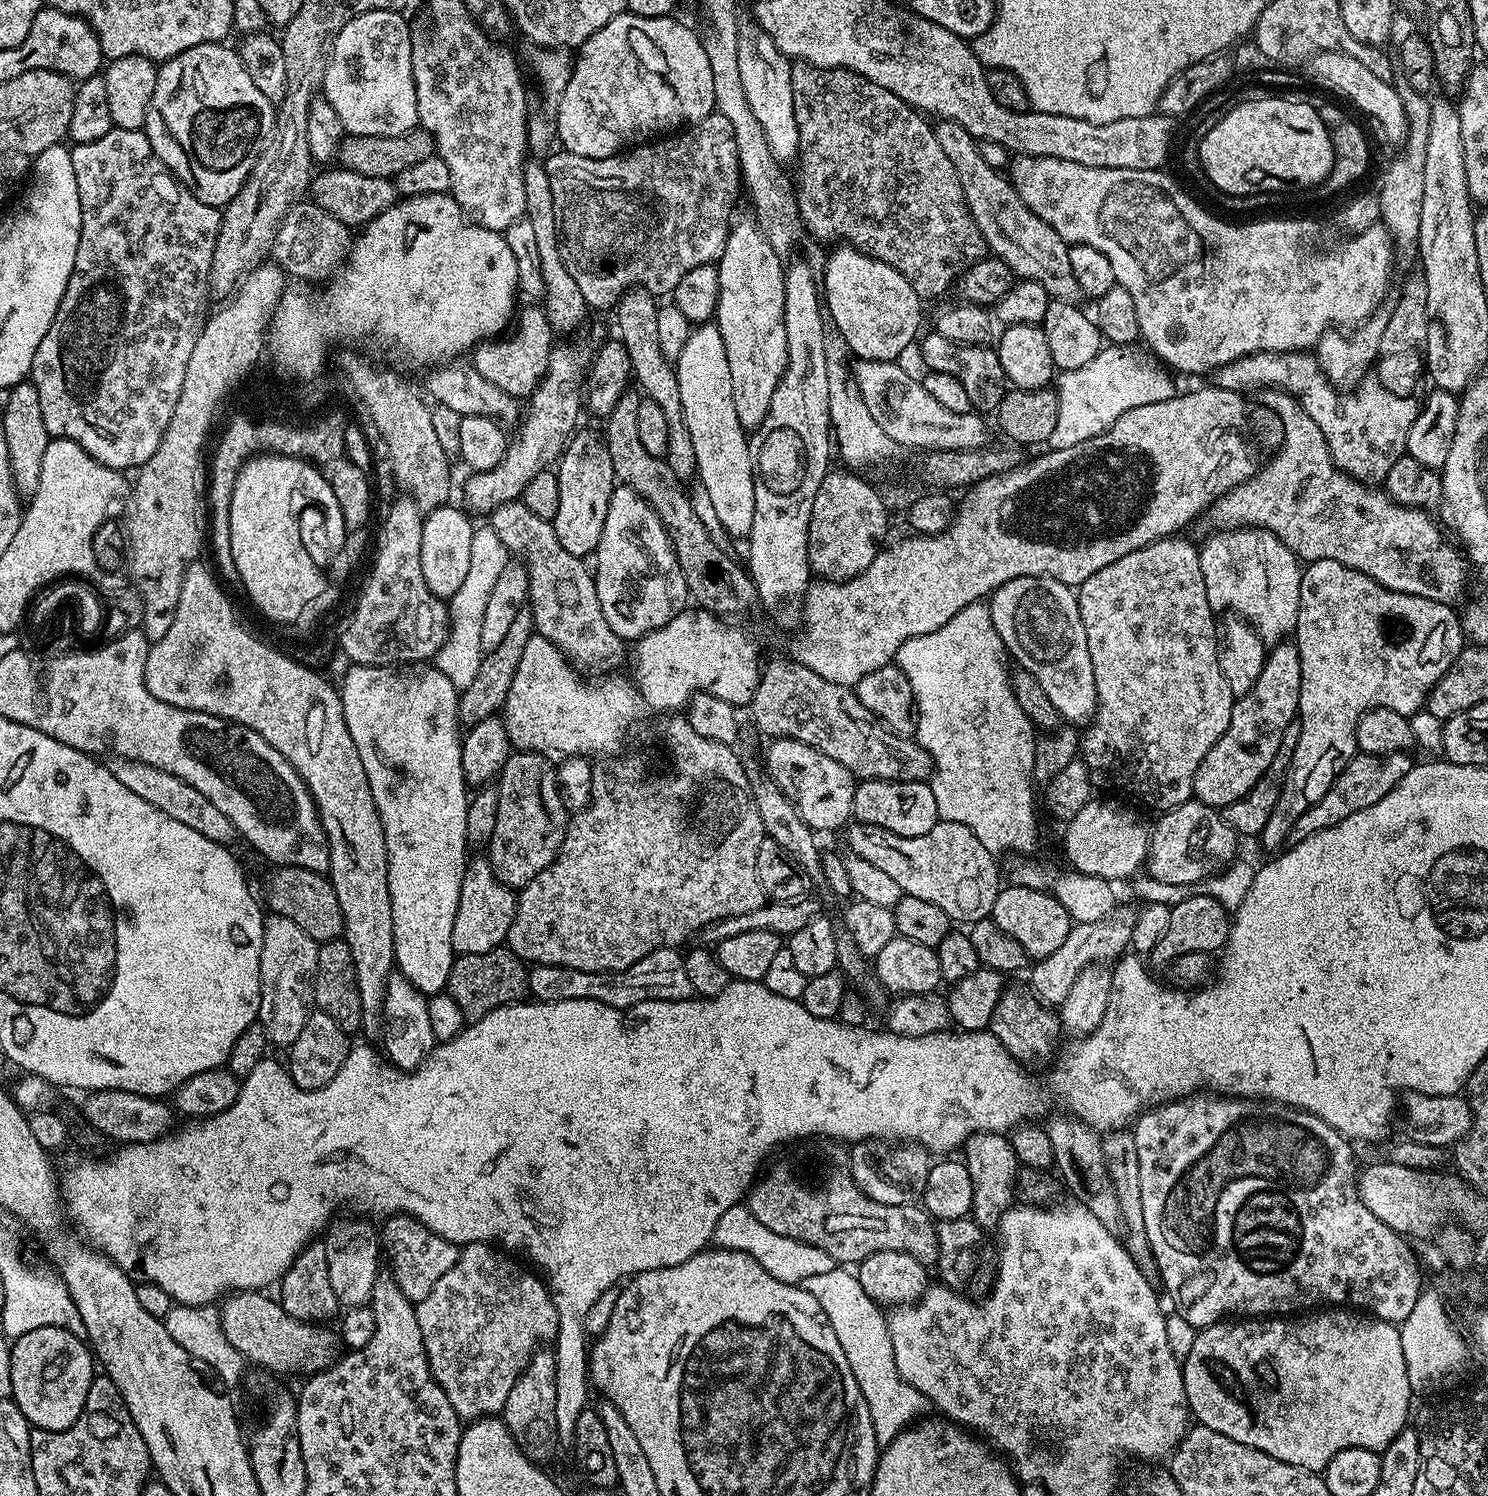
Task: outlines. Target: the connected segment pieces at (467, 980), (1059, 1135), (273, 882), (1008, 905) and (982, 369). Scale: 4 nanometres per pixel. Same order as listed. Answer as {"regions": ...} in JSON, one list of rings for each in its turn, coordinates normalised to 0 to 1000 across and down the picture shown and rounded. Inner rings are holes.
{"regions":[[[[341,632],[333,634],[327,638],[307,638],[304,642],[304,648],[302,648],[300,662],[302,666],[305,667],[305,670],[308,670],[313,682],[323,682],[327,680],[327,678],[329,678],[329,675],[335,675],[337,671],[345,671],[351,669],[356,665],[355,647],[353,642],[346,639],[343,634]]],[[[722,747],[714,748],[705,748],[704,749],[705,751],[703,751],[709,783],[712,783],[716,793],[720,796],[720,801],[722,804],[730,806],[730,809],[733,809],[733,811],[735,811],[735,814],[738,814],[738,817],[743,820],[743,822],[752,824],[755,820],[755,815],[754,809],[751,809],[751,798],[749,798],[749,794],[743,782],[740,757]]],[[[188,579],[183,580],[182,582],[180,589],[177,591],[177,599],[176,598],[181,610],[200,616],[200,619],[203,619],[203,622],[206,622],[206,624],[208,624],[208,627],[213,630],[231,626],[230,606],[227,606],[227,598],[224,598],[224,592],[220,585],[211,582]]],[[[673,593],[665,614],[671,620],[676,622],[676,624],[679,624],[679,627],[681,627],[681,630],[684,630],[684,632],[687,632],[687,635],[690,635],[694,642],[708,638],[708,635],[711,635],[714,630],[716,630],[716,624],[719,624],[720,621],[722,616],[719,610],[710,599],[700,594],[678,593]]],[[[624,221],[618,225],[618,241],[624,249],[638,250],[644,253],[644,255],[651,265],[654,273],[659,277],[669,276],[672,272],[673,266],[679,261],[676,253],[676,247],[673,247],[673,242],[671,239],[669,232],[649,231],[644,229],[638,229],[638,226],[633,226],[628,221]]]]}

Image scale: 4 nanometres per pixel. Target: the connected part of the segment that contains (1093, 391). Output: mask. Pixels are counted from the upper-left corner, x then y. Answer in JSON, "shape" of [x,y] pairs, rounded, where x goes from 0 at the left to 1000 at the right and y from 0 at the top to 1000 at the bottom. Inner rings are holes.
{"shape":[[[758,231],[740,232],[738,237],[733,242],[730,242],[730,245],[712,249],[709,252],[711,283],[704,293],[707,299],[724,298],[724,295],[730,295],[749,285],[757,274],[762,274],[762,271],[773,271],[773,269],[781,269],[791,264],[792,259],[788,257],[787,253],[784,251],[786,249],[771,235],[761,235],[763,234]]]}

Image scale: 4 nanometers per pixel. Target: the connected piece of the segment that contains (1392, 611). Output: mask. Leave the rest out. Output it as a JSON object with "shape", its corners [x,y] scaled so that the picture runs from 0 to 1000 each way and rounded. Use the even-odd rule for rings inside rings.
{"shape":[[[883,374],[874,382],[870,430],[875,445],[872,477],[875,491],[872,491],[872,499],[863,519],[859,536],[845,559],[845,564],[852,571],[860,570],[866,564],[870,549],[887,535],[899,517],[911,506],[911,486],[917,478],[924,473],[931,473],[948,479],[959,471],[961,461],[977,445],[977,440],[985,432],[983,414],[978,408],[974,404],[934,394],[923,389],[923,386],[902,378],[902,376]]]}

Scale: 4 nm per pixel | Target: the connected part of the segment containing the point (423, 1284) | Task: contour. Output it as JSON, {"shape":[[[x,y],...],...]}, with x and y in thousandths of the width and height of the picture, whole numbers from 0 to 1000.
{"shape":[[[261,813],[257,818],[257,837],[259,840],[260,847],[261,845],[263,847],[261,848],[262,852],[265,857],[267,857],[267,862],[270,862],[270,865],[273,865],[273,868],[276,868],[278,872],[284,870],[284,868],[286,868],[286,865],[292,862],[294,854],[297,854],[297,852],[300,852],[300,849],[305,846],[309,834],[300,828],[292,825],[292,822],[284,820],[284,817],[277,813]]]}

